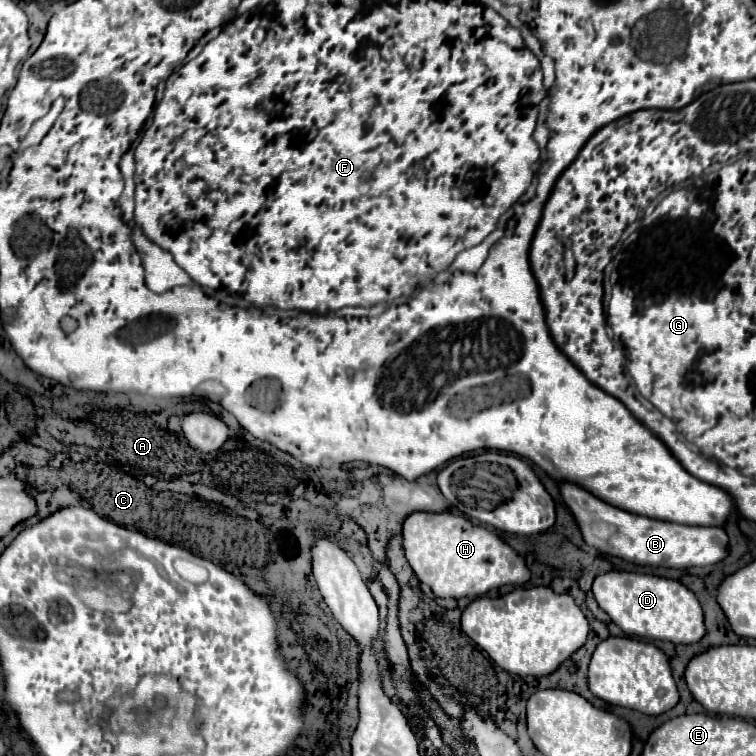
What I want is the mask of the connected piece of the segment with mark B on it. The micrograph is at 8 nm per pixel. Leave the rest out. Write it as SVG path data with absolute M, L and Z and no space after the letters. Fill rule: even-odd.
M562 483L560 493L564 503L572 509L586 545L596 547L606 555L614 555L636 565L672 569L706 567L722 561L728 555L728 535L722 527L690 527L634 515L596 499L594 495L572 483Z

